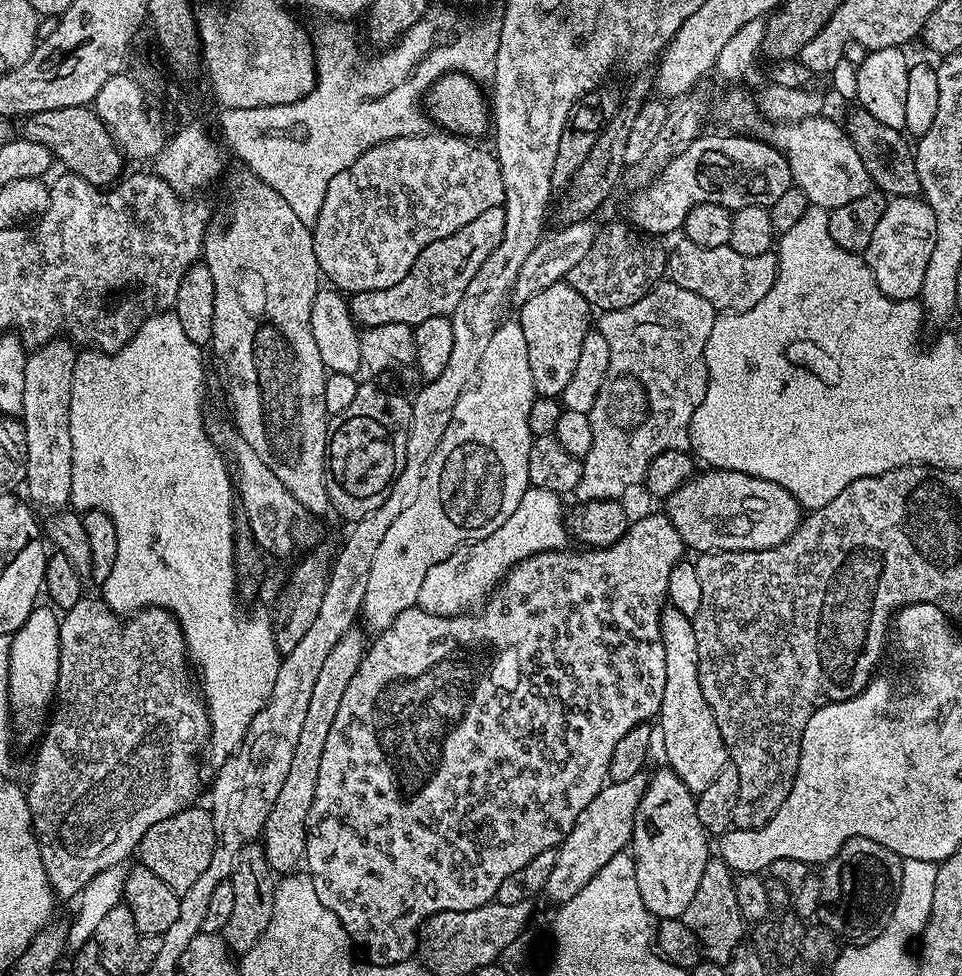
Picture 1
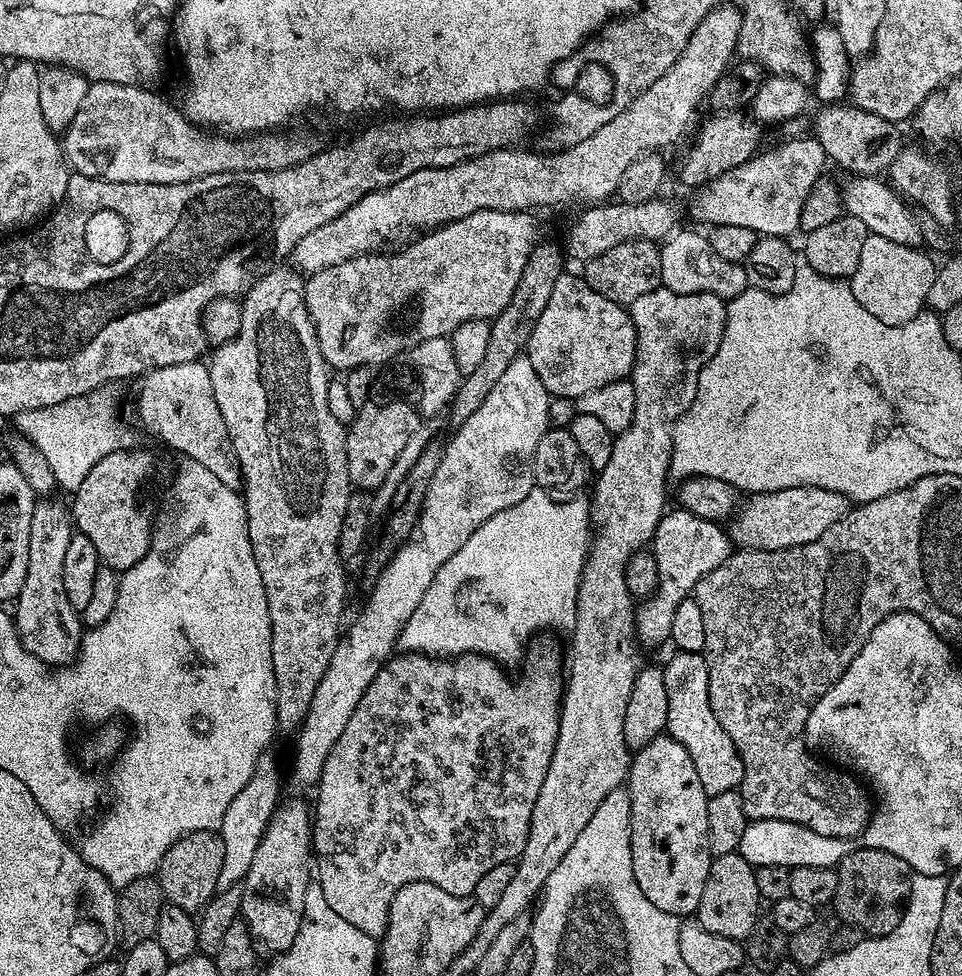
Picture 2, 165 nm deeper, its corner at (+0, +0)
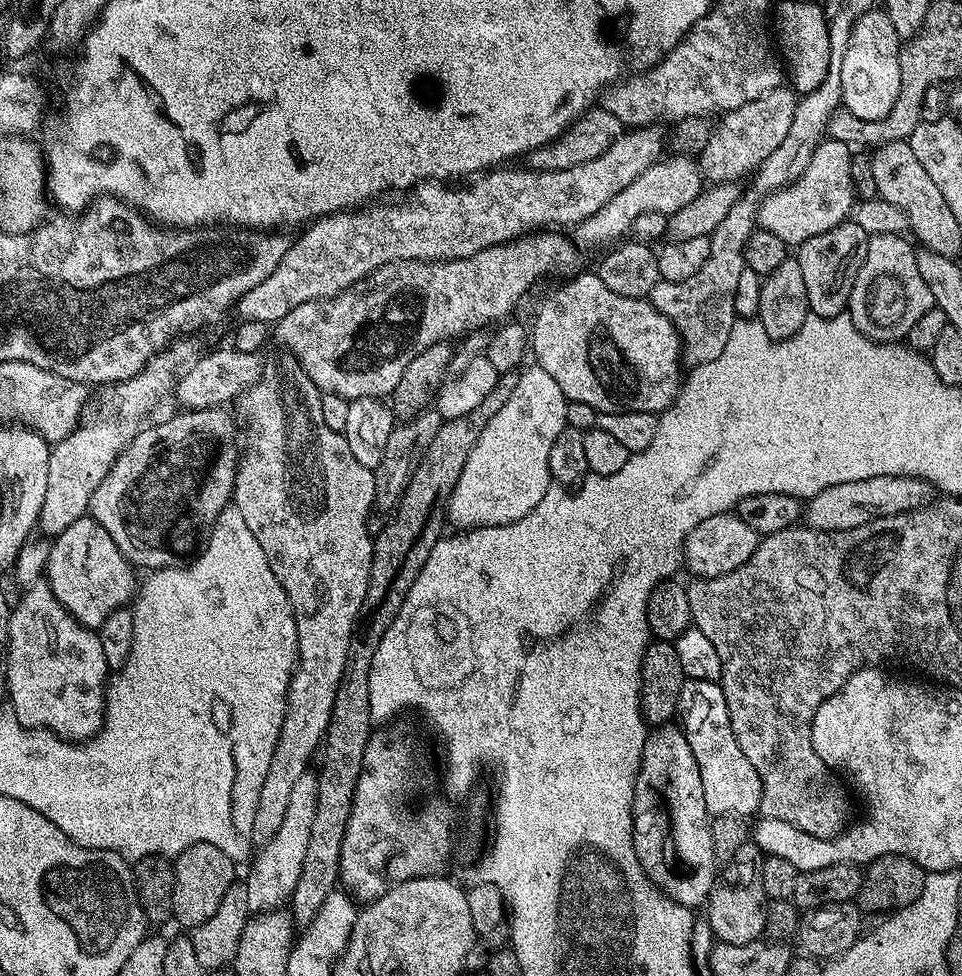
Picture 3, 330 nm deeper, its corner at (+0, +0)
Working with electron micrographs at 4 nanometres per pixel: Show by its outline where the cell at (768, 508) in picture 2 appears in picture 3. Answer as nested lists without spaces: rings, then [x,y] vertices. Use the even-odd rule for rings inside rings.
[[[917,476],[862,478],[858,482],[838,482],[838,486],[826,486],[826,490],[807,501],[802,516],[807,527],[817,528],[823,532],[854,530],[854,526],[866,526],[866,522],[871,520],[927,508],[933,500],[932,485],[918,479]]]

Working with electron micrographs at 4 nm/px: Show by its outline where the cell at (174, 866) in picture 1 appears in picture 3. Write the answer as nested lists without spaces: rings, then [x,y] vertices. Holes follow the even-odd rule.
[[[198,842],[182,854],[174,857],[174,902],[172,903],[172,915],[175,923],[185,924],[188,930],[197,928],[206,918],[214,915],[226,890],[230,890],[232,884],[237,883],[236,876],[237,861],[231,860],[218,846],[210,846],[210,842]]]

